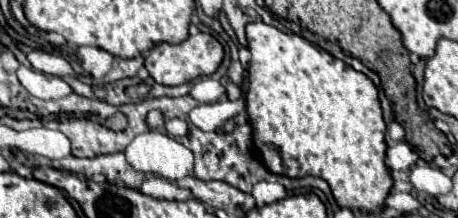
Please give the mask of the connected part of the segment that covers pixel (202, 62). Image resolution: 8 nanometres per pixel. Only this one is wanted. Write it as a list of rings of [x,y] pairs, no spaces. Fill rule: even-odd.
[[[199,33],[177,45],[171,45],[171,43],[155,45],[145,57],[145,69],[161,85],[183,85],[197,77],[215,73],[217,67],[221,65],[221,59],[223,59],[223,45],[213,35]]]

